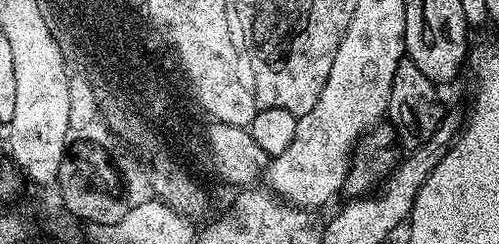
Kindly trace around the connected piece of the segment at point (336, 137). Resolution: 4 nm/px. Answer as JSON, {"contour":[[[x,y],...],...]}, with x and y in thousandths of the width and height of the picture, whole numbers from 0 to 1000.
{"contour":[[[701,90],[701,115],[693,115],[693,148],[685,148],[685,180],[677,180],[677,213],[669,213],[669,262],[661,262],[661,311],[653,311],[653,344],[645,361],[645,377],[637,393],[637,418],[629,426],[629,443],[621,443],[621,459],[613,459],[605,480],[593,488],[593,537],[589,566],[581,578],[581,598],[573,607],[561,635],[547,643],[539,660],[533,701],[533,734],[545,766],[541,766],[547,799],[559,803],[567,824],[603,852],[627,852],[625,844],[649,844],[665,807],[687,775],[689,725],[697,717],[697,684],[707,615],[713,607],[713,582],[723,566],[735,533],[743,533],[772,480],[778,414],[782,410],[782,361],[790,344],[790,295],[798,279],[804,238],[812,234],[810,197],[810,119],[814,90],[802,90],[802,107],[709,107],[709,90]]]}

